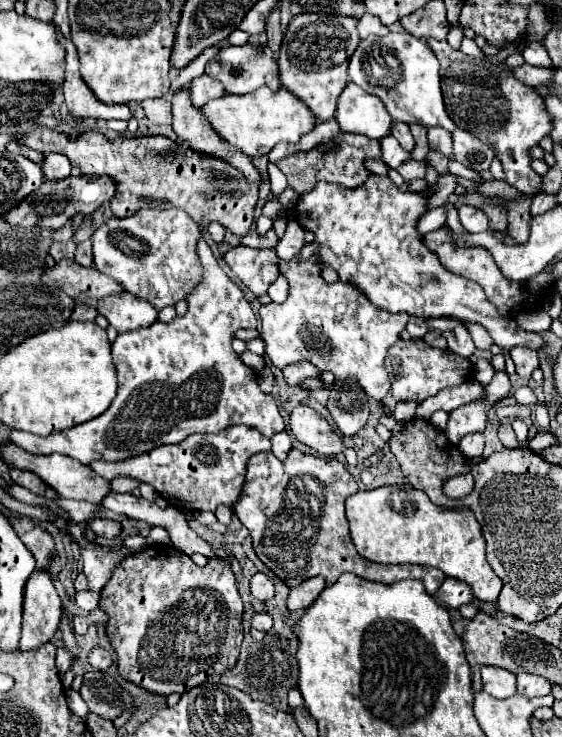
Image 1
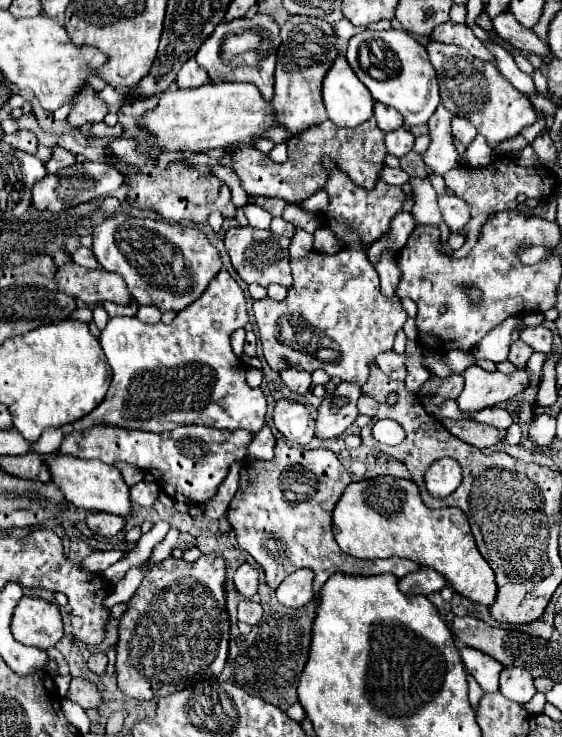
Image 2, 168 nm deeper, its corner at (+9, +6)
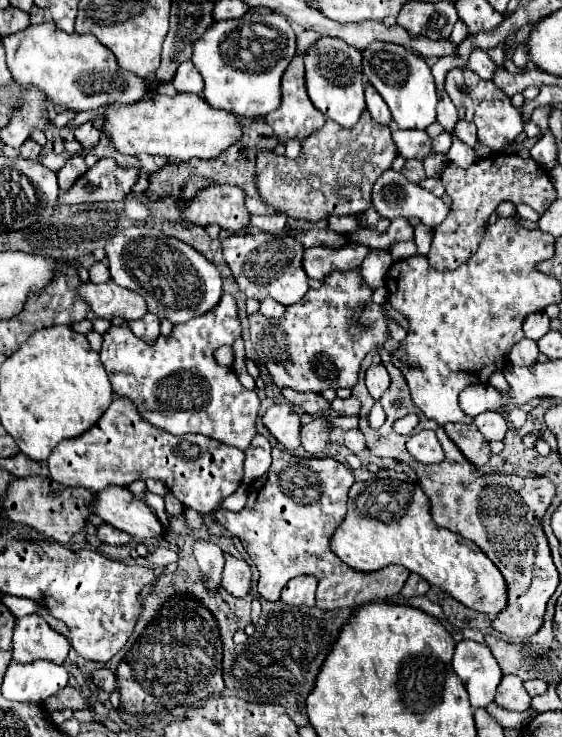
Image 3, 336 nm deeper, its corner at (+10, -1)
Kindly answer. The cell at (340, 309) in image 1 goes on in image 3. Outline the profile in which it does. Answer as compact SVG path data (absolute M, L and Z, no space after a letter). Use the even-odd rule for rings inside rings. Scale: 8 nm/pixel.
M354 269L352 273L332 273L324 285L320 281L310 281L308 293L294 305L288 307L288 317L282 317L280 321L268 319L262 313L250 315L250 341L256 347L258 361L266 365L274 385L280 389L290 387L294 391L314 391L322 393L324 389L338 389L356 385L360 363L366 357L366 353L376 351L388 337L388 327L384 323L384 307L372 303L372 291L364 289L360 285L360 271Z

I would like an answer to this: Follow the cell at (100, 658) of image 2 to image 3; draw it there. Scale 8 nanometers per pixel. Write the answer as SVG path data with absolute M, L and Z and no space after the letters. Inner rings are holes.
M104 667L96 669L94 683L96 683L98 689L102 689L102 691L106 691L110 695L116 689L116 675L110 669L104 669Z

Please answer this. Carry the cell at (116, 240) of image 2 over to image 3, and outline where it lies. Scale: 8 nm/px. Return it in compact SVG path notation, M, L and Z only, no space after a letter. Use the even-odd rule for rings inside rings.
M130 227L130 229L120 231L116 237L112 237L106 243L106 255L108 255L108 267L112 273L112 279L122 287L140 293L146 299L150 313L158 315L160 319L170 319L174 325L200 317L200 315L212 311L220 303L222 277L220 277L218 269L210 261L206 261L206 257L202 253L196 253L190 245L182 243L176 237L168 237L168 235L160 233L158 229Z

